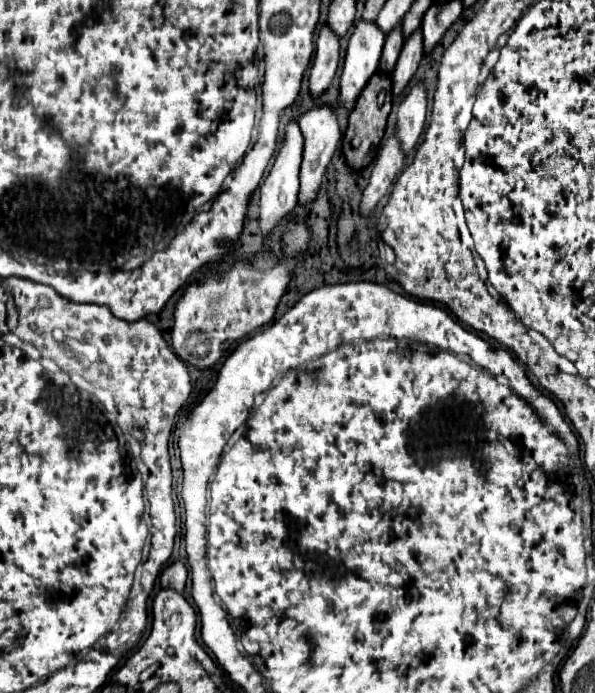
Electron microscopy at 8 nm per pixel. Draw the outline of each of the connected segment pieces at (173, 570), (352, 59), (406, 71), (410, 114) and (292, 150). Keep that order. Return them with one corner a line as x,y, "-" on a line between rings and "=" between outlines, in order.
174,560
170,566
164,568
164,572
160,576
160,584
162,584
162,588
174,588
174,590
182,592
186,586
186,576
188,576
188,572
186,572
184,562
=
360,20
348,40
344,70
340,78
340,96
346,108
354,106
354,100
378,70
380,52
384,46
384,32
376,22
=
418,28
416,32
412,32
412,36
408,36
408,40
402,46
400,58
396,62
396,68
392,72
392,82
394,82
394,96
398,96
406,84
410,82
410,78
414,76
418,62
422,58
422,50
424,50
424,38
422,38
422,28
=
418,82
404,96
404,100
400,104
396,136
400,136
400,144
406,154
418,144
418,138
424,130
426,104
428,104
428,98
426,98
426,84
424,82
=
292,120
286,126
284,142
278,150
276,162
274,162
270,174
266,176
264,184
260,186
260,226
264,232
270,232
284,216
294,212
294,206
298,202
298,170
300,170
300,162
302,162
302,148
304,148
304,138
302,138
300,126
296,120

